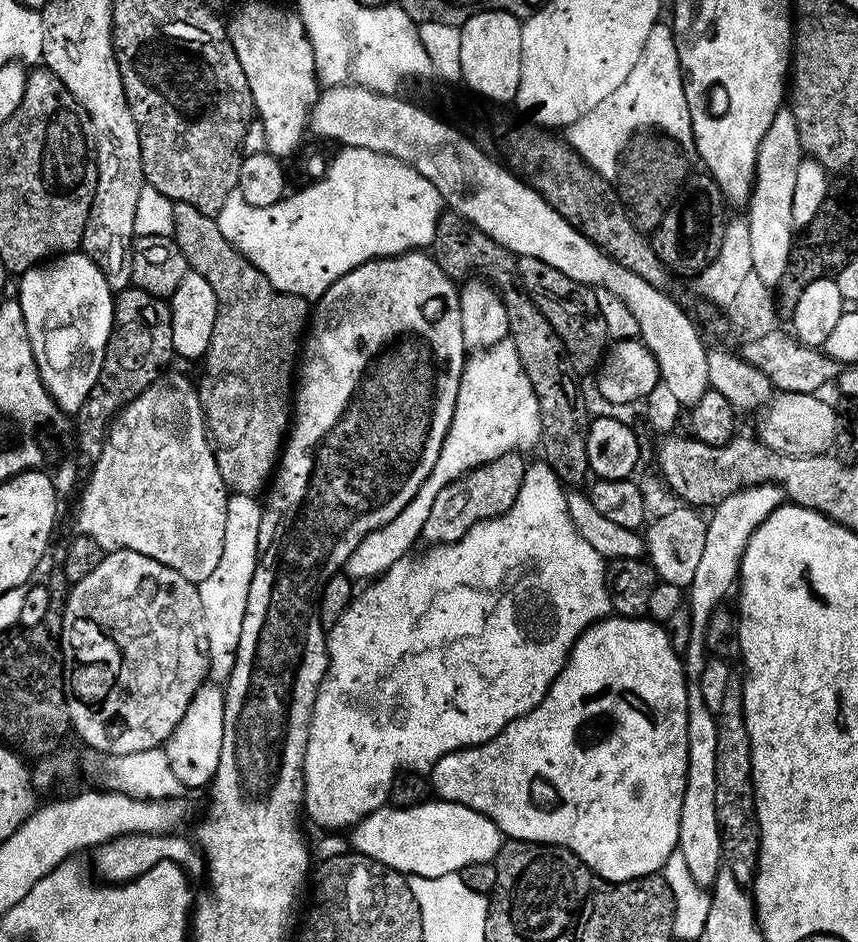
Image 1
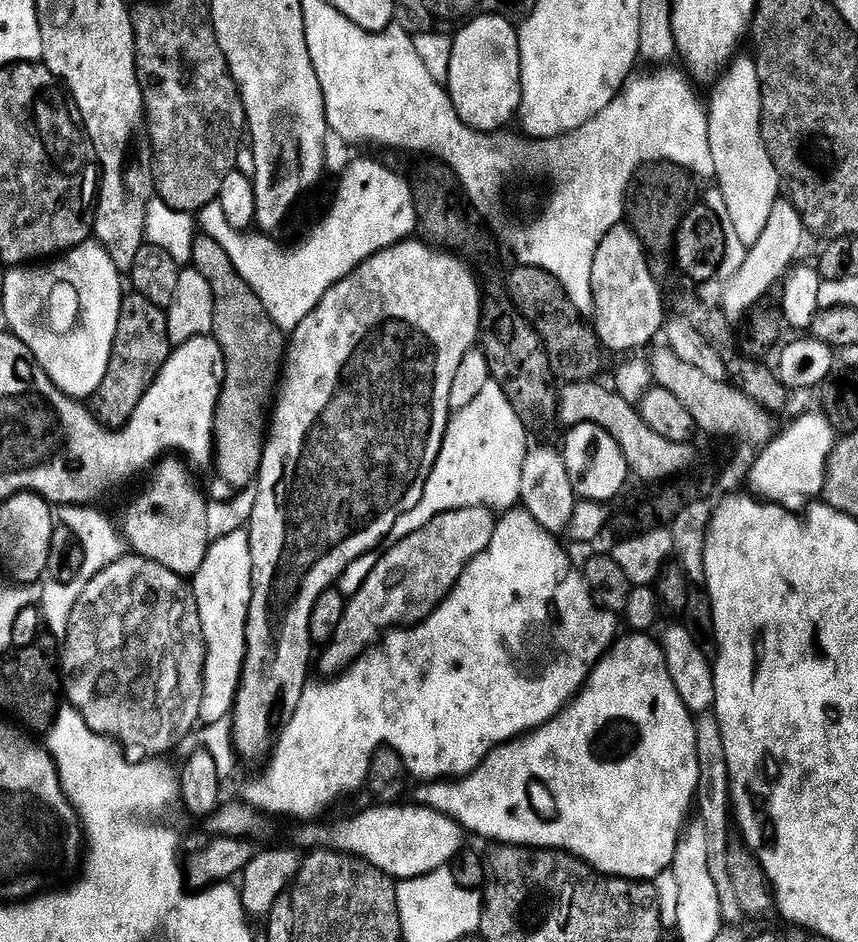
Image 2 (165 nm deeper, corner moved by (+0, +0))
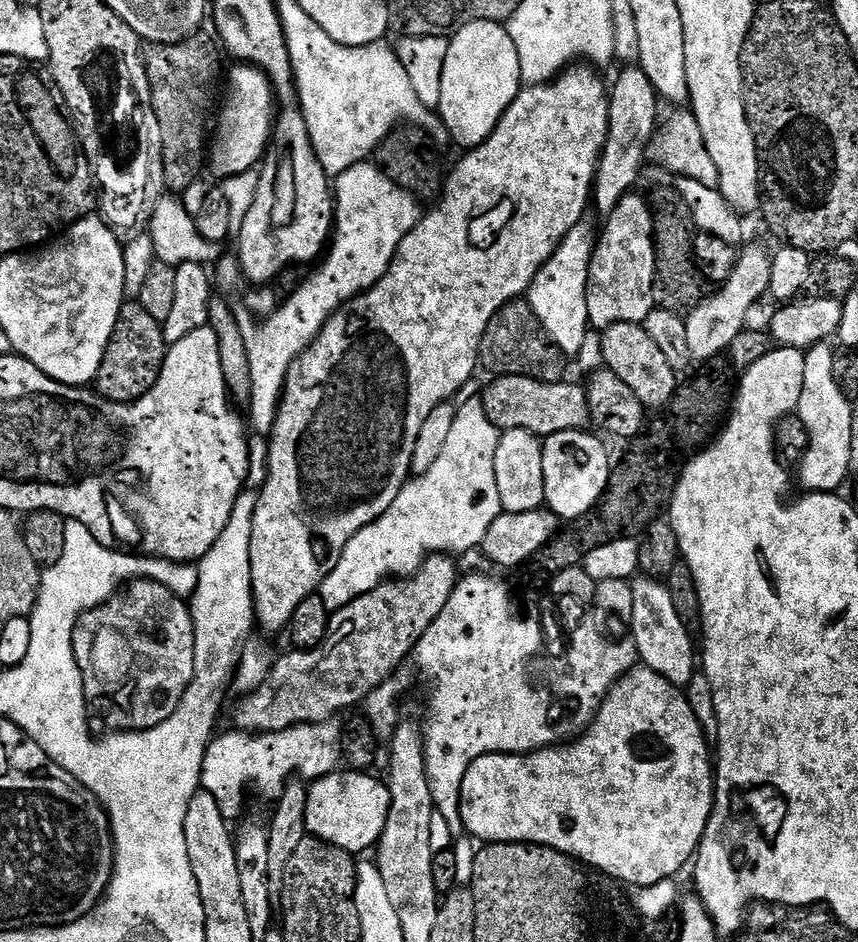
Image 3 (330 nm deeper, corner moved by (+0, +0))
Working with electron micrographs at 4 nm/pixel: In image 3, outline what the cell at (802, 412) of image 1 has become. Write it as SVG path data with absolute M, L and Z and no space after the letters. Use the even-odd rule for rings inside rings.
M618 322L603 329L602 335L604 361L609 370L618 374L618 378L622 378L622 382L626 382L626 386L630 386L634 394L638 394L645 409L667 409L668 403L678 391L678 385L676 385L678 373L671 368L669 359L662 354L662 349L656 341L650 338L643 324Z

